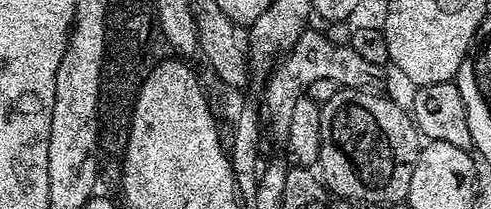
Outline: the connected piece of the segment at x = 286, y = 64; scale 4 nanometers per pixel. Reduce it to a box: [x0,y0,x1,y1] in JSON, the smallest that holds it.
[265,28,382,148]

